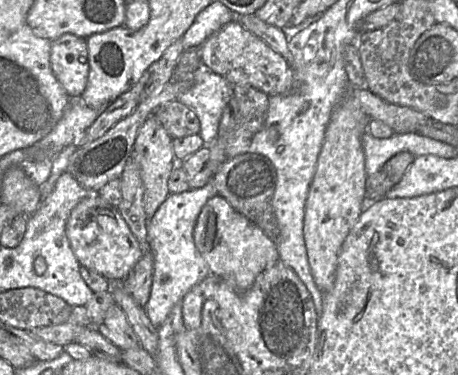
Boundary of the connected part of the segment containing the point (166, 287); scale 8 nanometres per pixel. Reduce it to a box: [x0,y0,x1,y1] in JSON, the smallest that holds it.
[144,179,217,328]

